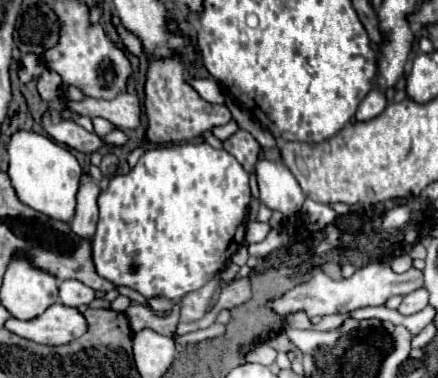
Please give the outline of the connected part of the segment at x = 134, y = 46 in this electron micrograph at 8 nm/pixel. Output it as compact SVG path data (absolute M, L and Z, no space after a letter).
M113 17L113 25L117 27L117 31L119 31L119 35L121 35L121 39L123 39L123 43L125 43L127 51L129 51L129 53L133 53L133 55L143 57L143 55L145 55L145 51L143 51L143 47L141 47L141 41L139 41L137 37L133 37L133 35L131 35L123 25L121 25L119 17Z

